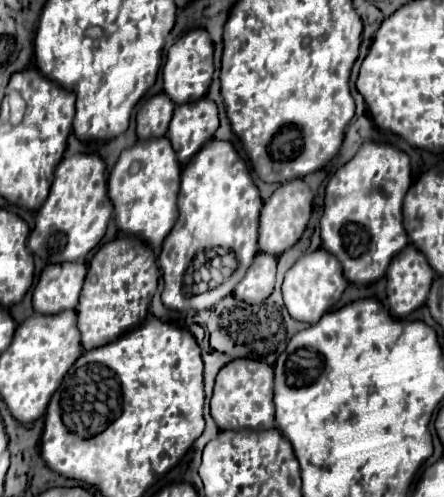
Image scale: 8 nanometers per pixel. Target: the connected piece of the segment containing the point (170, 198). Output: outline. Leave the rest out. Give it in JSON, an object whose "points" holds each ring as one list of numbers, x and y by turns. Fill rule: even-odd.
{"points":[[168,137,158,139,144,139,134,143,132,147,124,149,110,171,108,177,108,197,114,207,114,221,122,233,140,237,150,247,160,247,162,239,170,233,170,227,174,227,178,219,178,191,180,191,180,163,176,161,176,153,168,141]]}

